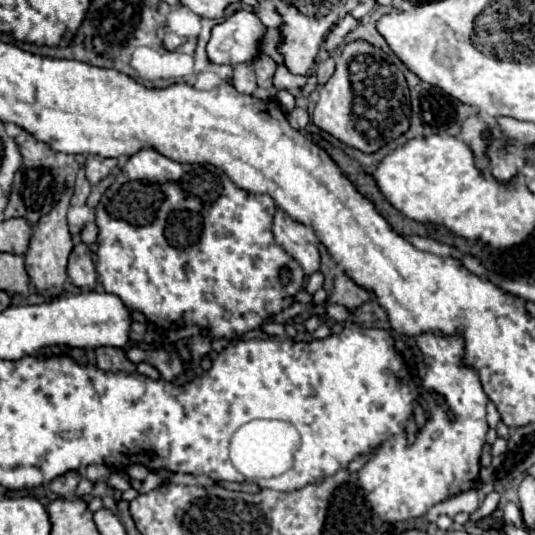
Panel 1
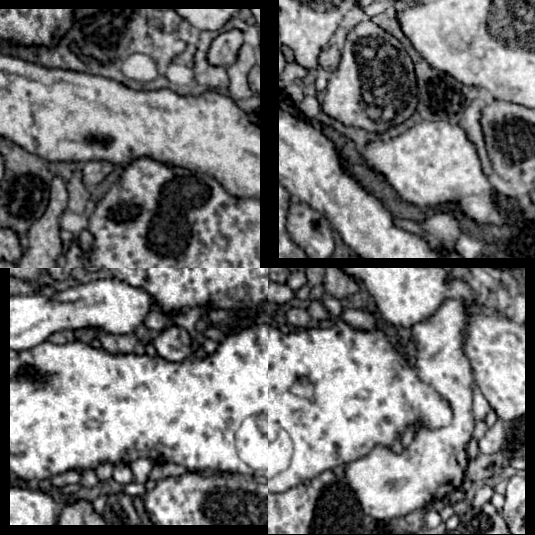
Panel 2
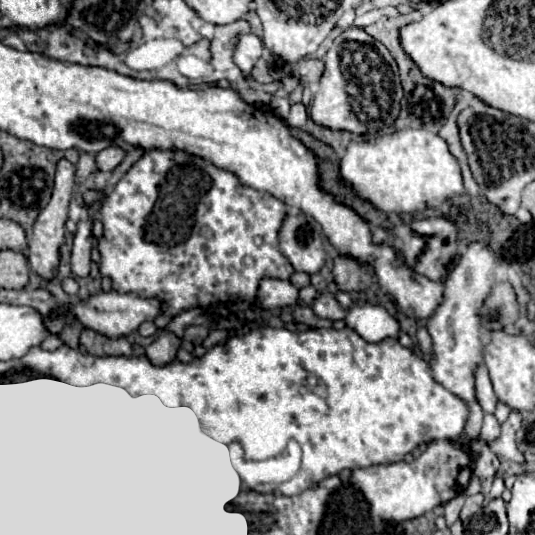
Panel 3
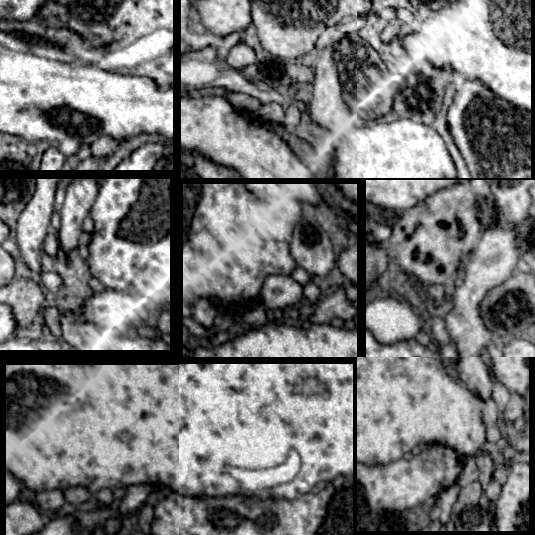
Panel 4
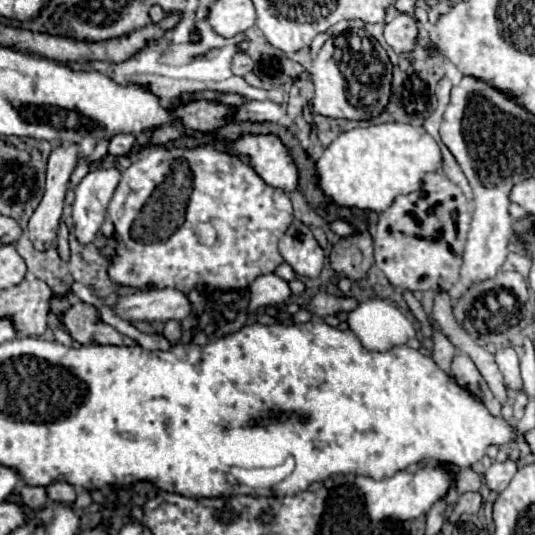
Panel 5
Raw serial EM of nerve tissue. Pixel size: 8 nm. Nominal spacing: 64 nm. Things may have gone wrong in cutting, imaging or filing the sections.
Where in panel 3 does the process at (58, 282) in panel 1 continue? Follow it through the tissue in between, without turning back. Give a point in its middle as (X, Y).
(49, 230)

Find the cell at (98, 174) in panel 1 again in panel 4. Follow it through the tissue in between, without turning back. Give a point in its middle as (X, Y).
(105, 146)

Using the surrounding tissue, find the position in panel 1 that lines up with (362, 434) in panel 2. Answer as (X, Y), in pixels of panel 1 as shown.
(372, 436)

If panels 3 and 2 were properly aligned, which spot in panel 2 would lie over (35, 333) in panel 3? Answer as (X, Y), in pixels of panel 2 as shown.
(45, 322)

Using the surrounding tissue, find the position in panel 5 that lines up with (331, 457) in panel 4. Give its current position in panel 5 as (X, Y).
(330, 454)

